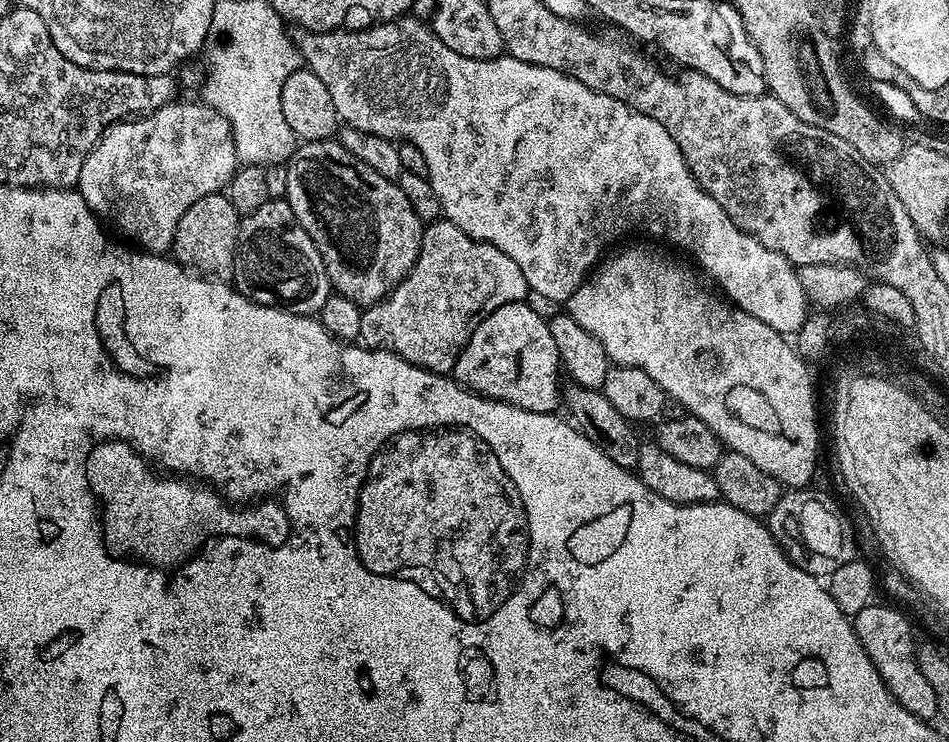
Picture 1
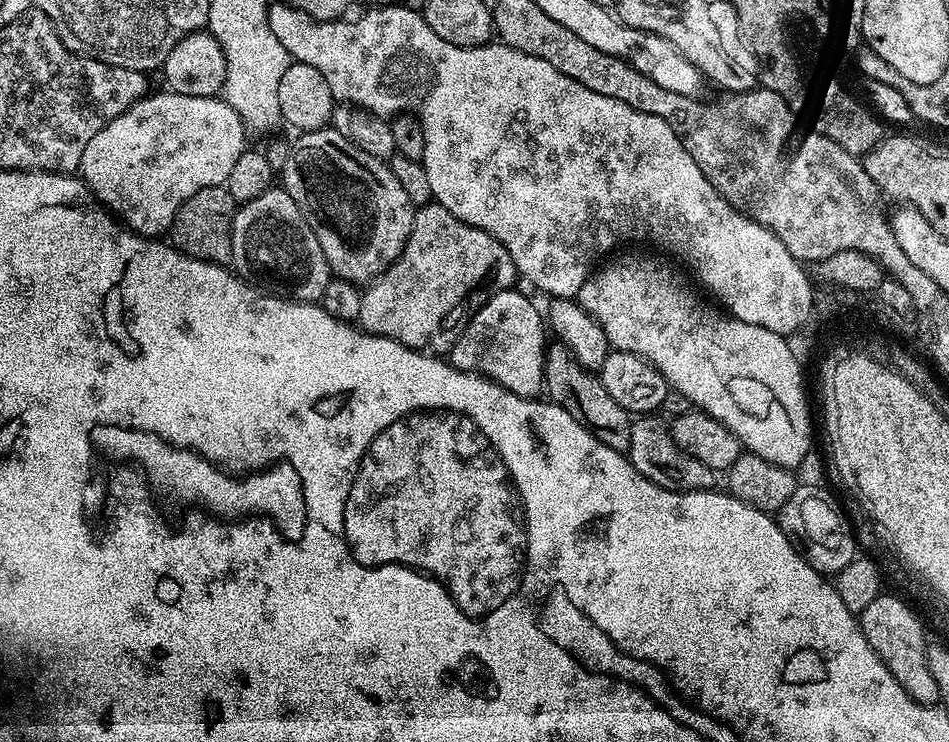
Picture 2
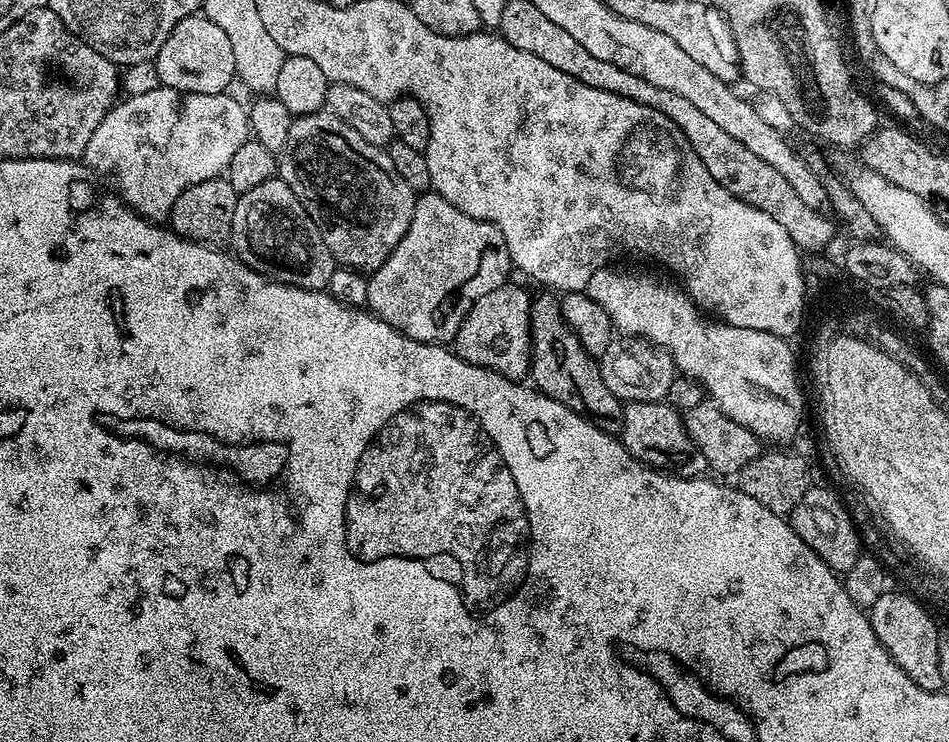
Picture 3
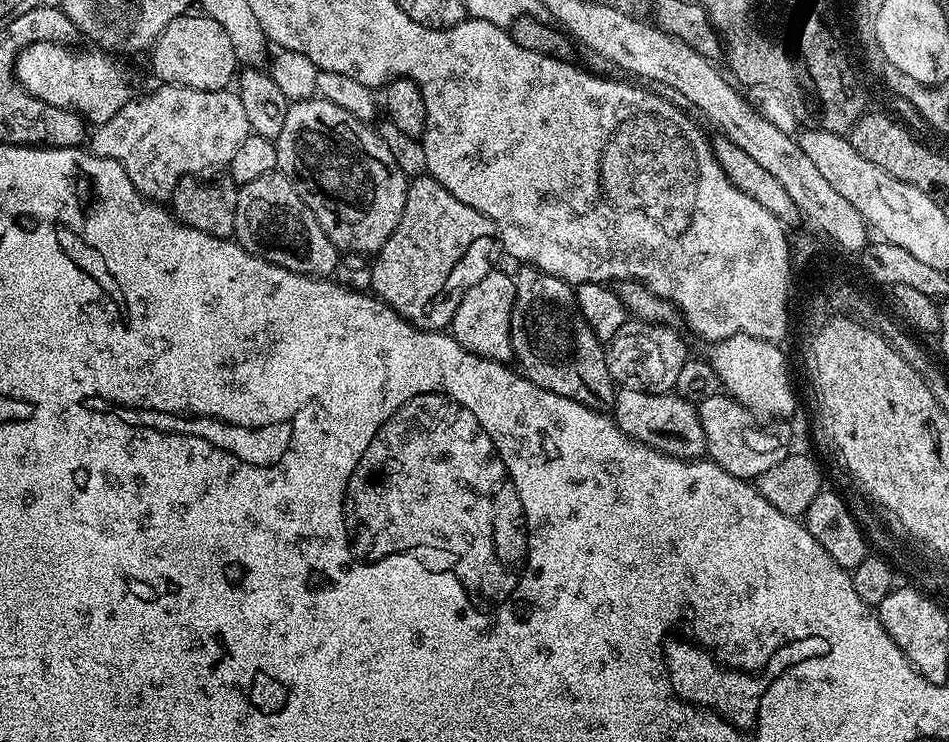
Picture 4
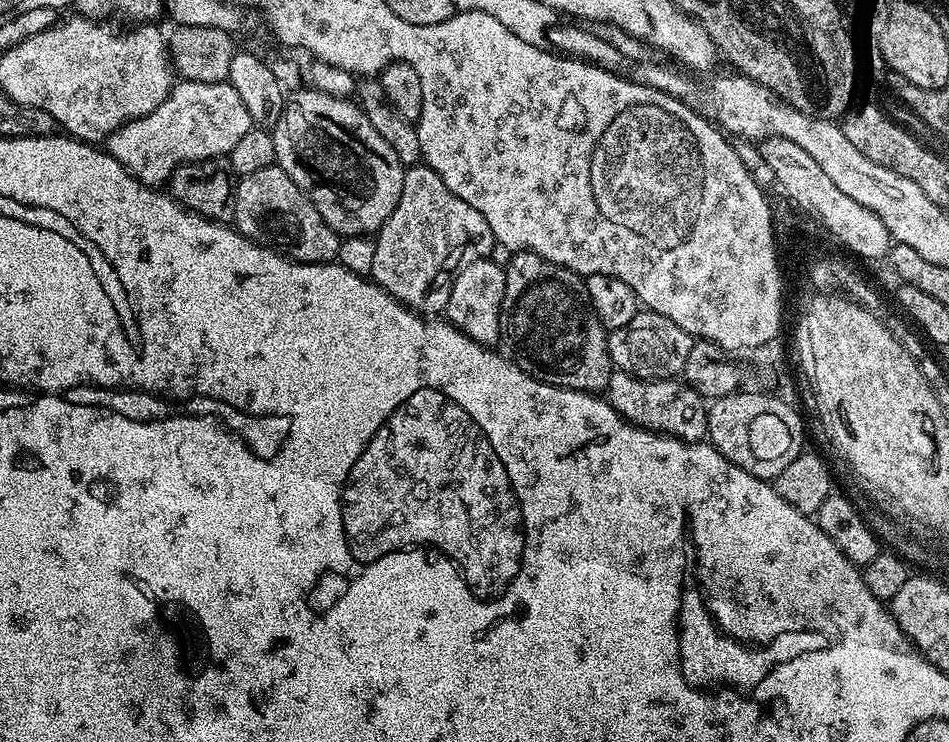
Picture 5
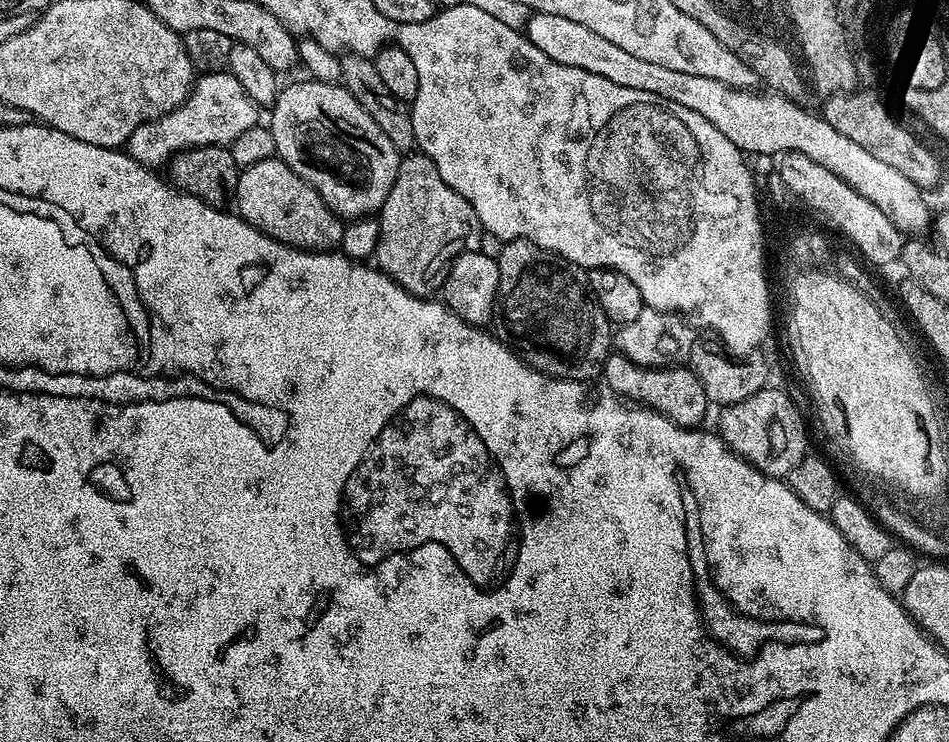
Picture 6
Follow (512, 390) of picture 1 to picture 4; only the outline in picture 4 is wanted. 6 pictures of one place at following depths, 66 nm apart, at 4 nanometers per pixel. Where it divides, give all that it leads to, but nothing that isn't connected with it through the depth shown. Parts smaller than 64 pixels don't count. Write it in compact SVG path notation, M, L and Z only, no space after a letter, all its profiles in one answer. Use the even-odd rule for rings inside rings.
M499 270L486 274L480 282L474 282L464 292L464 297L458 302L458 310L454 314L450 325L450 335L467 350L478 354L482 358L490 358L501 362L513 359L512 335L510 334L510 318L512 317L512 303L516 293L516 282Z

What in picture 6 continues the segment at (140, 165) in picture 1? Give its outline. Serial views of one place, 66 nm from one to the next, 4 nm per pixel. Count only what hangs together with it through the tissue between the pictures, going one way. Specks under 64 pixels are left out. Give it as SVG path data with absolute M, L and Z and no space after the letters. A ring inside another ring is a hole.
M212 70L195 81L192 93L174 110L162 114L157 120L146 122L130 134L126 145L128 155L139 164L156 170L167 165L178 152L202 146L231 146L238 134L257 127L261 109L257 107L237 78L227 70Z

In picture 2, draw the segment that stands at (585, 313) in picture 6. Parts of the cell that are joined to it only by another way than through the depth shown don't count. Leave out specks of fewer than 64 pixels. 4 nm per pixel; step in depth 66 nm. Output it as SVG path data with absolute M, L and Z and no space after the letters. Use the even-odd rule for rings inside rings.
M552 342L547 345L544 354L544 392L551 403L562 406L578 423L586 426L590 434L602 442L602 446L627 453L633 417L625 408L618 406L618 402L614 402L606 386L602 386L599 375L580 365L574 354L570 354L570 350L566 350L562 343Z

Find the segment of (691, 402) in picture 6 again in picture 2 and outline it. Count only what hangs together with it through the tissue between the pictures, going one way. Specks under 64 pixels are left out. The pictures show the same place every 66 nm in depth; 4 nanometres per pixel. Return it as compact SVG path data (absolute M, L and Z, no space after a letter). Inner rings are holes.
M640 414L633 419L630 430L630 447L626 453L629 462L650 482L675 492L706 492L717 487L717 473L710 466L690 458L674 442L671 427L659 415Z

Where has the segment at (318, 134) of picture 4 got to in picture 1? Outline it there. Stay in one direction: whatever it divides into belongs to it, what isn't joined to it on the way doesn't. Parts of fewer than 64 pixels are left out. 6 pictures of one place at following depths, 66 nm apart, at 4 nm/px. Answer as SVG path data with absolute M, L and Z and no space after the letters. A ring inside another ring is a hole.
M336 138L301 143L296 151L292 153L292 159L287 161L286 165L288 167L288 173L286 174L288 205L294 210L298 222L304 227L306 234L310 234L310 238L314 238L314 242L318 246L318 254L322 254L322 262L326 266L326 274L330 278L335 295L350 298L361 306L376 304L379 300L389 296L398 286L398 282L402 282L402 278L406 278L406 274L414 266L425 230L425 225L418 218L418 214L414 214L414 206L410 206L406 194L402 194L399 183L390 178L382 178L382 174L378 174L378 170L366 166L366 162L358 162L358 158L354 158L354 154L350 154L350 150L346 146L342 146L339 139Z

